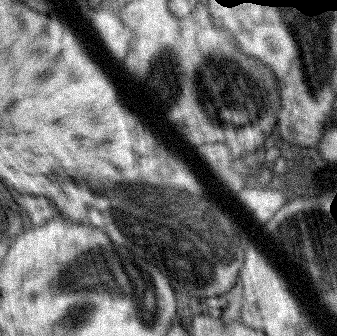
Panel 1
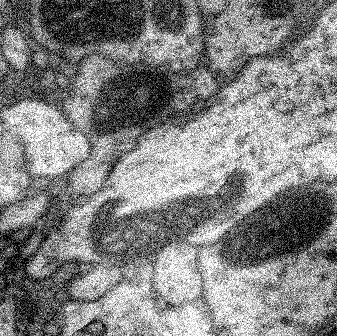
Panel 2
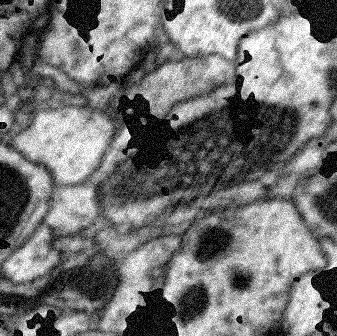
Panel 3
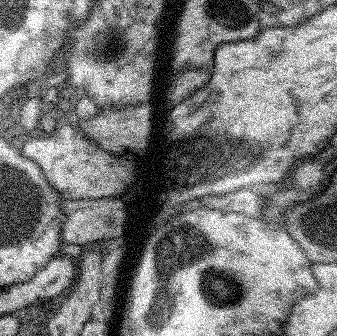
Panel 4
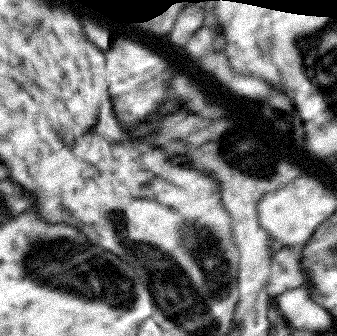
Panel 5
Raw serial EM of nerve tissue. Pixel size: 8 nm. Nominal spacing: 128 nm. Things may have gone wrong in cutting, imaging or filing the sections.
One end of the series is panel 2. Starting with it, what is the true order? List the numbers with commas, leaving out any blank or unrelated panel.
2, 5, 1, 4, 3

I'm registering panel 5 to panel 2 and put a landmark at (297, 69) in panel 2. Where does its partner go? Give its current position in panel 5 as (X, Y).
(70, 48)

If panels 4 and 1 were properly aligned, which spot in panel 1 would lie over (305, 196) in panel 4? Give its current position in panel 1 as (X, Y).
(0, 195)

